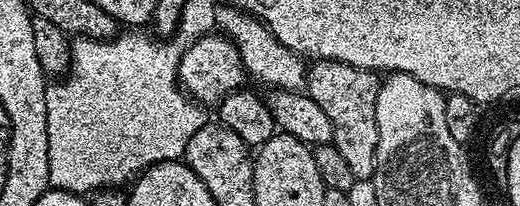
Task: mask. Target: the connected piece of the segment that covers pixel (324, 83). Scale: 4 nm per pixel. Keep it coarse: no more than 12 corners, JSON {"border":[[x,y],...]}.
{"border":[[336,60],[308,67],[356,180],[377,166],[380,73]]}

